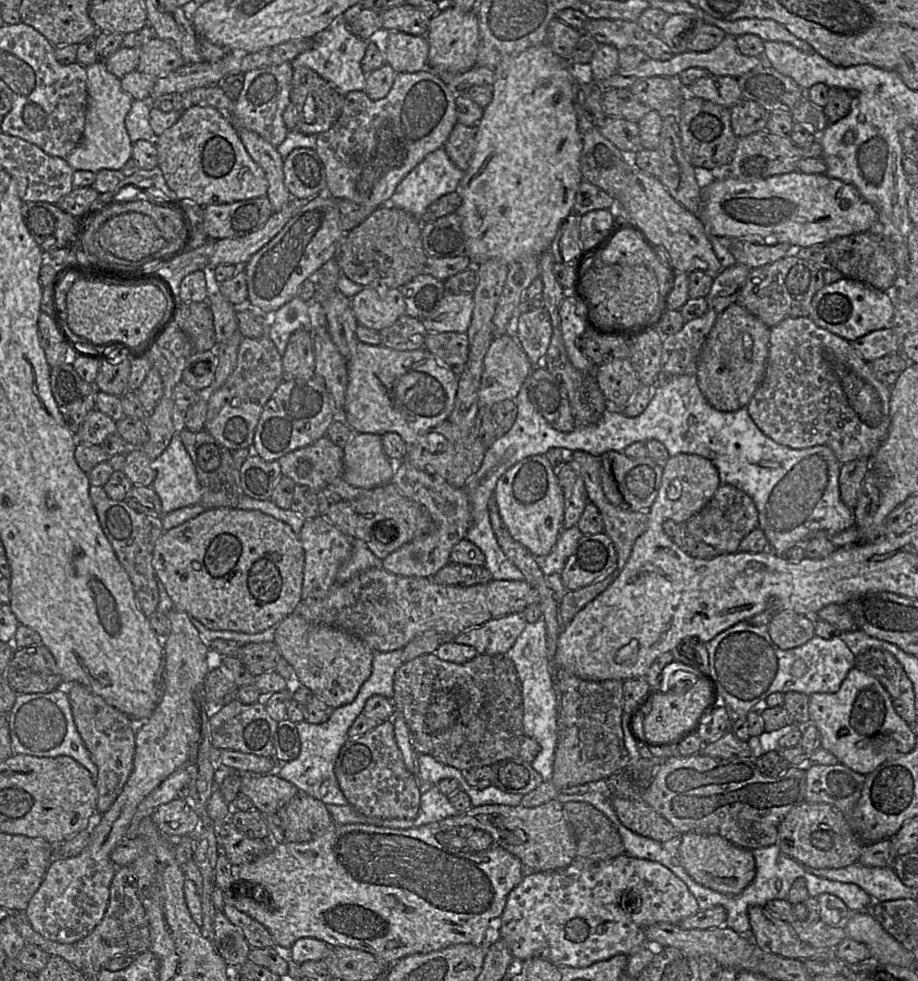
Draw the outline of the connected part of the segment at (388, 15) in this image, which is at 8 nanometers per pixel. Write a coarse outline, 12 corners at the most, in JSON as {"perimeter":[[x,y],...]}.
{"perimeter":[[408,4],[382,11],[383,29],[425,37],[431,19]]}

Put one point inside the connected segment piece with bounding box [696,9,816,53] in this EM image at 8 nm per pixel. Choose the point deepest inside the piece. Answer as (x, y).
(767, 29)

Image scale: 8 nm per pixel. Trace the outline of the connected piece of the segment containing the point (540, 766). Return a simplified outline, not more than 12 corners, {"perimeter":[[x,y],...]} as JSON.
{"perimeter":[[542,616],[506,655],[521,682],[530,764],[552,778],[558,711]]}

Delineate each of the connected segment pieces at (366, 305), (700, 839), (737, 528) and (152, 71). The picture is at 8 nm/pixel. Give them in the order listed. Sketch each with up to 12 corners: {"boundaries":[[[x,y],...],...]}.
{"boundaries":[[[364,287],[350,303],[376,332],[406,311],[396,288]],[[682,833],[678,853],[697,884],[741,893],[753,851],[720,835]],[[722,483],[686,523],[720,554],[759,526],[752,498]],[[157,36],[142,44],[136,69],[154,79],[185,64]]]}

